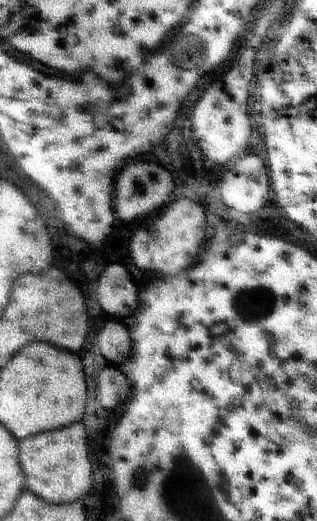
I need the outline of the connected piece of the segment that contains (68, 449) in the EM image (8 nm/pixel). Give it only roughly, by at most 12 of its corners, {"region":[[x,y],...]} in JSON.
{"region":[[82,421],[21,439],[25,490],[57,505],[89,492]]}

